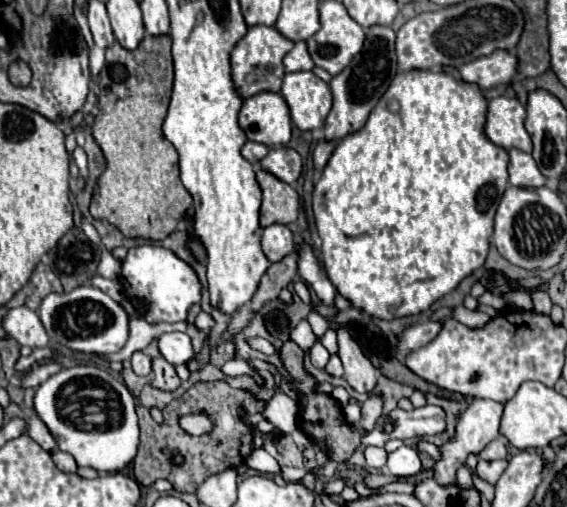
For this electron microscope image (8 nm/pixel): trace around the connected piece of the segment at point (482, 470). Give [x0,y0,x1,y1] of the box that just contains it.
[476,460,508,484]

